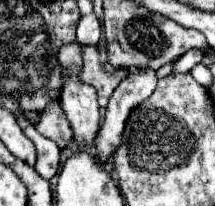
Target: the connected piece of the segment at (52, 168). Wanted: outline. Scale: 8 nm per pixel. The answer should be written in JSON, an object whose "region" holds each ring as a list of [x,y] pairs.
{"region":[[[34,125],[26,127],[24,133],[32,139],[32,143],[36,145],[36,151],[38,151],[38,159],[36,159],[36,165],[34,169],[44,177],[44,179],[52,179],[56,173],[58,173],[58,167],[60,167],[60,149],[58,145],[52,141],[52,139],[46,139],[42,137]]]}

